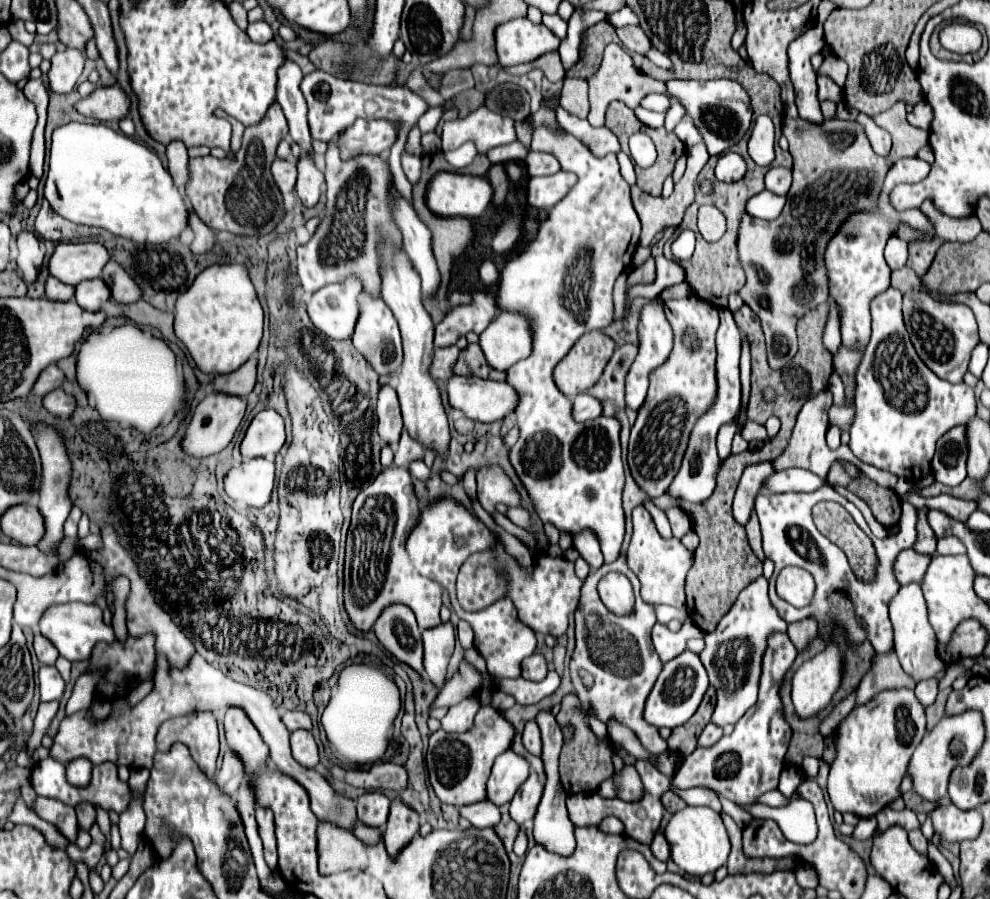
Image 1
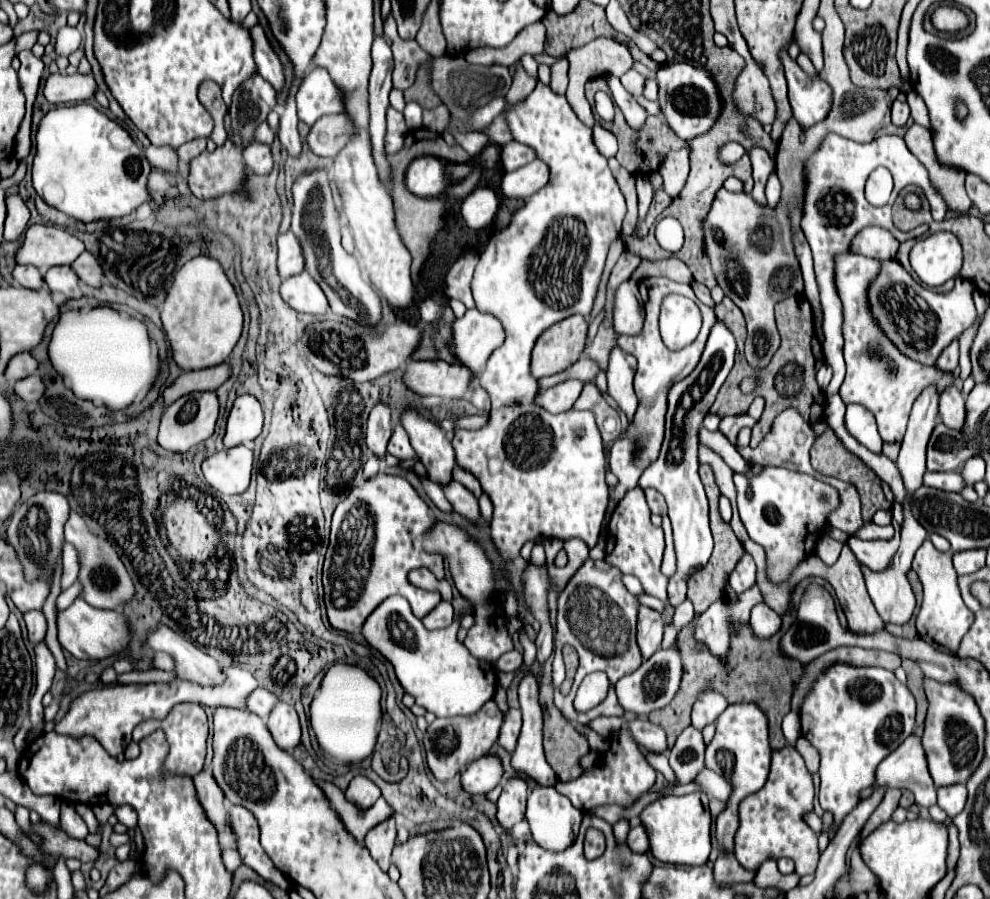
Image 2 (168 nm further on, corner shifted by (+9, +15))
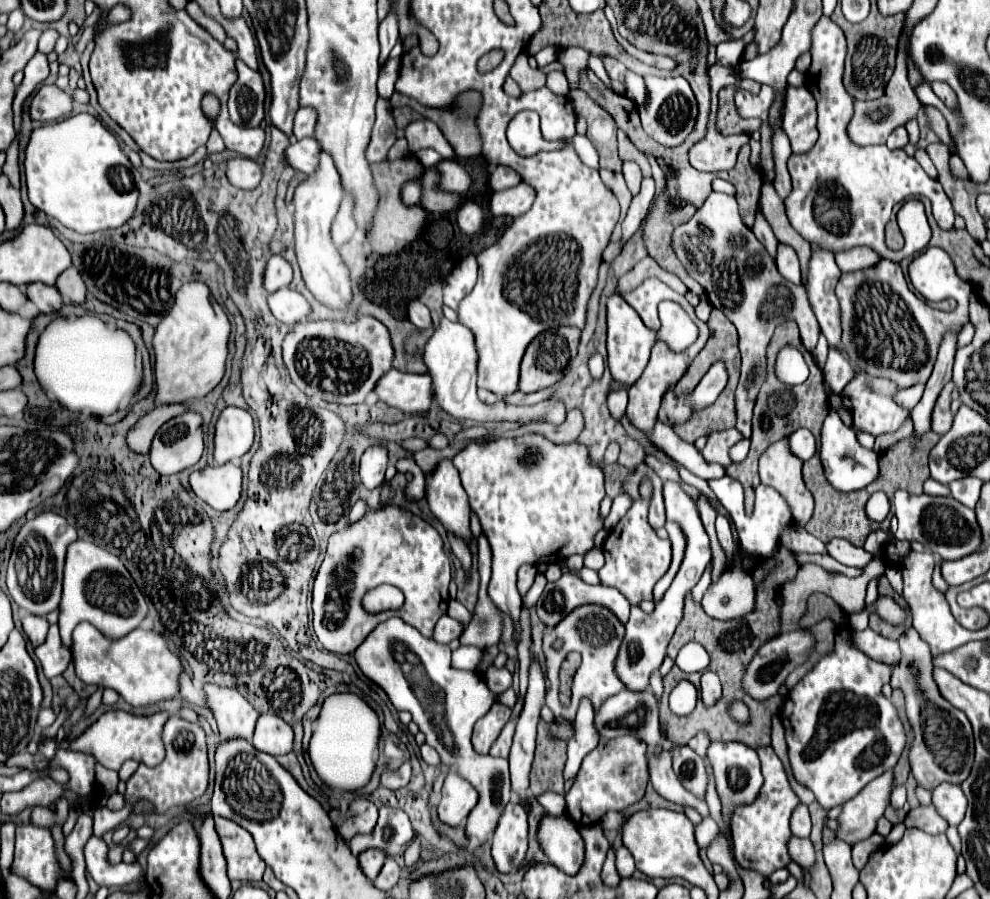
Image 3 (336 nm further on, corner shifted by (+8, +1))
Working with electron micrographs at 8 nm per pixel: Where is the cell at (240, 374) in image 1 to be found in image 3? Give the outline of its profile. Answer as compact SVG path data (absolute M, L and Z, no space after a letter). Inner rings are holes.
M169 403L169 405L157 405L153 411L149 411L147 415L143 415L135 427L131 427L129 435L127 435L127 443L133 451L139 453L147 453L151 449L153 437L159 431L159 427L163 423L167 423L169 419L181 415L187 411L187 403Z

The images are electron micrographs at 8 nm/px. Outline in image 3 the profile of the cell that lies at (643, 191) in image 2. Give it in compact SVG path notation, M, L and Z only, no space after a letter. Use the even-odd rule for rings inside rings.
M625 161L625 163L623 163L623 177L625 177L625 181L627 181L629 191L631 191L633 195L637 195L639 189L641 189L643 173L641 173L641 169L639 169L639 165L637 165L635 161Z

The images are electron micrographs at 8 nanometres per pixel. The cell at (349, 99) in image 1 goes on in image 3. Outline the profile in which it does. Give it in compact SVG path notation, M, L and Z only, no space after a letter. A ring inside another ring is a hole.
M301 107L295 115L295 127L293 135L297 139L313 137L315 135L315 125L317 125L317 111L313 107Z

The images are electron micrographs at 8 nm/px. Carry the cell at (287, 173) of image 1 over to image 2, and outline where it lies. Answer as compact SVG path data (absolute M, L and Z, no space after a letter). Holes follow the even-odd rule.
M252 143L252 145L244 147L242 157L244 157L246 167L248 167L252 173L266 175L266 173L272 171L272 165L274 165L272 153L270 153L270 147L264 145L264 143Z

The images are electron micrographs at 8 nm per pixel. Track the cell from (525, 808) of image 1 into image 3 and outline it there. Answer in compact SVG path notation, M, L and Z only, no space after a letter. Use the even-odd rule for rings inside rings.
M509 803L503 809L503 815L495 829L491 855L501 873L511 873L525 859L525 851L527 851L527 813L523 805Z

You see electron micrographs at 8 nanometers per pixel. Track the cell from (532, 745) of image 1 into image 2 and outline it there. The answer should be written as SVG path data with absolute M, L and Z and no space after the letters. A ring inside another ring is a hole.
M508 709L506 717L504 717L504 723L502 723L502 729L500 729L498 745L502 749L506 749L508 753L512 753L514 747L516 747L520 729L522 729L522 713L520 713L520 709Z

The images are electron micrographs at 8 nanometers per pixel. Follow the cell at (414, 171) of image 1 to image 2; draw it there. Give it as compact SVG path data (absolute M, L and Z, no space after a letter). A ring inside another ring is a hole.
M394 107L386 109L386 153L396 153L402 149L404 137L408 133L408 127L404 123L404 117Z

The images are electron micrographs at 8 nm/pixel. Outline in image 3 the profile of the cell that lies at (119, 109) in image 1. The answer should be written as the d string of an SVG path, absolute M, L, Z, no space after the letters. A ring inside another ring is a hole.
M43 85L31 101L29 115L37 121L55 121L73 111L73 95L57 85Z

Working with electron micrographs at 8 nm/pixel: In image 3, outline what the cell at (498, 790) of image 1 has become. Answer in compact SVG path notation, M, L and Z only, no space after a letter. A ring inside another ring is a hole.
M449 773L443 785L443 799L439 803L439 819L447 825L459 825L477 805L477 789L457 773Z

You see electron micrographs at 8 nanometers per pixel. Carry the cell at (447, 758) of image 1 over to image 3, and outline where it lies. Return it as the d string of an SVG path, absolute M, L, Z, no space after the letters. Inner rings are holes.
M495 701L491 711L483 719L479 719L479 723L475 725L475 733L473 733L473 749L479 755L487 755L489 753L491 745L499 737L501 729L509 721L509 717L511 717L511 709L501 705L499 701Z

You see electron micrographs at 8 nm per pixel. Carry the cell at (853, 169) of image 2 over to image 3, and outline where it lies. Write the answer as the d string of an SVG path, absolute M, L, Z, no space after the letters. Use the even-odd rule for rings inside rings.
M821 17L813 31L813 63L807 71L807 89L817 101L819 139L803 155L789 157L793 191L785 201L793 229L815 249L839 253L855 245L869 245L877 253L885 245L885 225L897 203L909 197L927 197L933 205L935 221L941 229L953 229L955 211L939 181L931 179L921 165L903 149L891 151L887 145L855 147L847 139L847 123L853 115L853 97L843 87L845 35L829 17Z

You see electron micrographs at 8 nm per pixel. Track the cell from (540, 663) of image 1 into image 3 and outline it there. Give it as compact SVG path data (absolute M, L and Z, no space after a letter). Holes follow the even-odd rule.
M491 665L491 667L487 667L483 677L487 679L487 687L491 687L491 691L495 691L495 695L501 695L513 683L513 675L505 667L493 667Z

